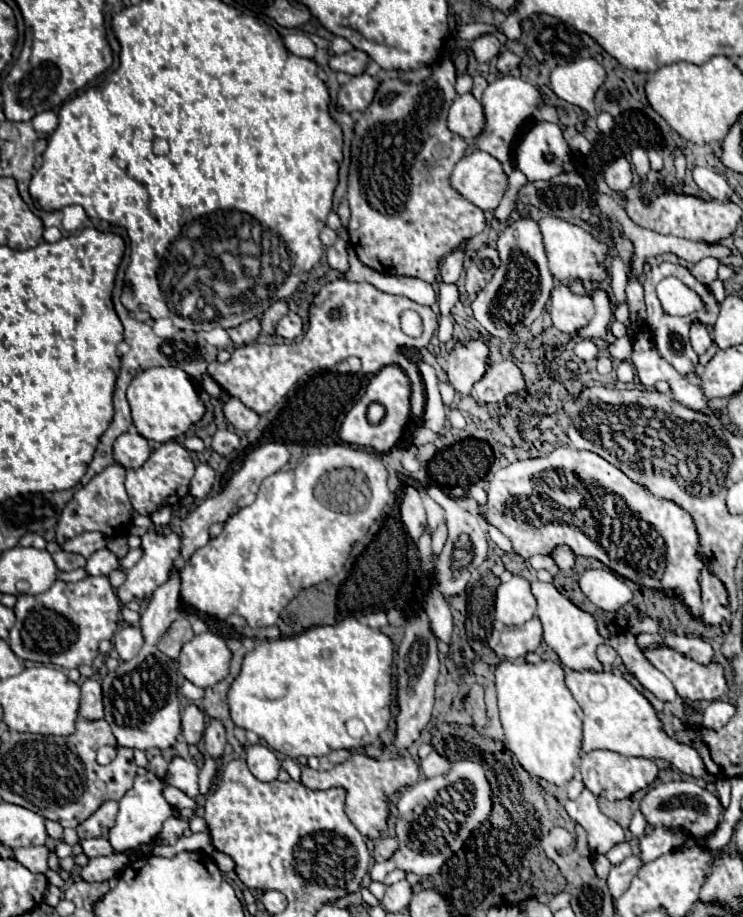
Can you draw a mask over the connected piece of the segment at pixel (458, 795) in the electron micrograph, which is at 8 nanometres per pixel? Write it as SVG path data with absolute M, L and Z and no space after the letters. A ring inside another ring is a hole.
M462 760L446 774L424 778L416 786L406 788L398 796L398 812L396 834L400 848L390 860L370 868L370 878L376 882L382 882L392 868L414 872L418 876L436 874L442 864L464 846L470 834L488 820L488 814L492 814L492 786L484 764Z

